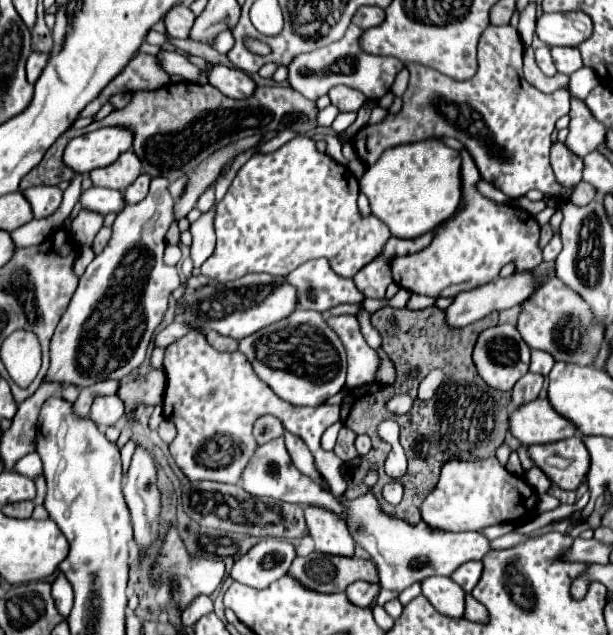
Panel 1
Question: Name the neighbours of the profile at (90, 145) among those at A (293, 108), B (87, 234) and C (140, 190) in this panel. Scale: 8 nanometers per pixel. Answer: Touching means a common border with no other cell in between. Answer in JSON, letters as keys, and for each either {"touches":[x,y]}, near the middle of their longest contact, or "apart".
{"A":{"touches":[124,127]},"B":"apart","C":"apart"}

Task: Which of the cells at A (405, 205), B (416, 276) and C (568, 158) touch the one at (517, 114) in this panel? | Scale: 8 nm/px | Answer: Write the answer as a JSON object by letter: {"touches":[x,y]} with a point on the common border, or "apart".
{"A":{"touches":[397,145]},"B":{"touches":[474,163]},"C":{"touches":[553,171]}}

